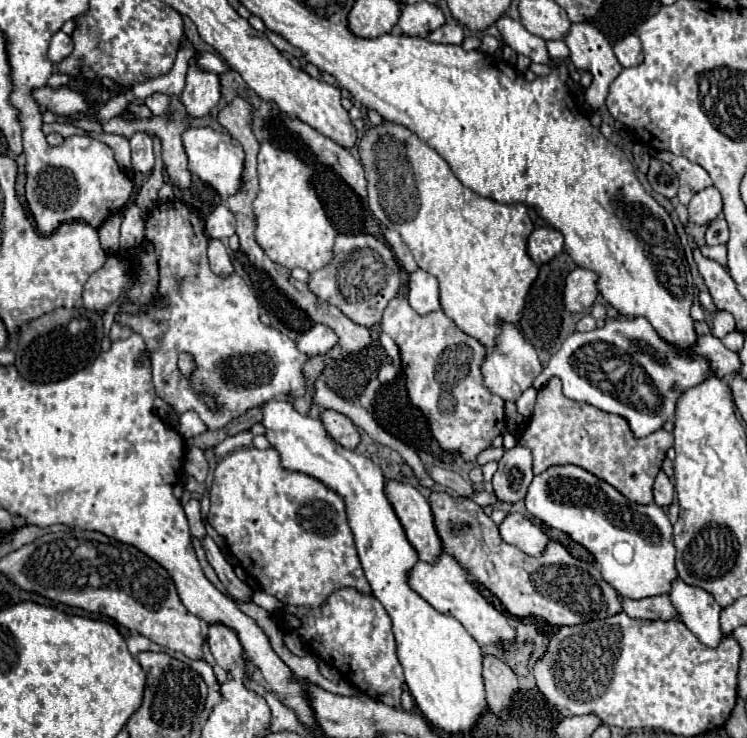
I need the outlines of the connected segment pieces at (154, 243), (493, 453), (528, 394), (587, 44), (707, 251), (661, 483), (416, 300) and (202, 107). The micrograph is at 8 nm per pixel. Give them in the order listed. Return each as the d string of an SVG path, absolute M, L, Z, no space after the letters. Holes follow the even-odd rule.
M183 202L159 204L145 224L145 254L139 260L123 260L111 254L105 266L85 282L83 306L89 310L105 310L133 282L129 298L139 300L145 310L139 316L121 314L117 320L141 334L153 352L155 394L169 402L177 414L195 410L207 424L207 430L219 430L245 410L261 406L271 398L285 394L303 396L307 390L307 378L303 374L307 354L299 352L297 340L259 320L259 302L241 276L221 278L211 272L207 262L209 242L205 221ZM163 296L171 300L171 306L165 310L157 308ZM179 352L191 352L195 356L197 372L191 378L193 386L215 394L221 412L211 412L181 376L177 368Z
M489 448L489 450L485 450L479 458L477 458L477 464L487 464L487 462L491 462L491 460L495 460L495 462L499 462L501 460L501 456L503 456L503 452L505 452L505 448Z
M533 386L527 388L527 390L521 394L521 398L517 400L517 412L519 412L521 416L529 418L529 414L533 412L533 406L535 406L535 396L537 396L537 390L535 390Z
M573 24L567 38L565 38L565 44L569 46L571 50L571 60L577 68L581 70L587 70L591 72L593 76L593 82L591 86L585 90L585 104L591 108L591 110L599 110L603 104L605 104L605 98L609 94L609 84L615 80L615 76L619 76L619 72L623 70L623 66L617 62L615 54L613 54L613 48L611 44L605 40L605 36L591 24Z
M702 246L700 247L700 251L703 256L707 258L713 258L713 260L717 260L719 264L727 264L727 248L725 246Z
M665 472L657 474L653 494L655 494L655 504L659 504L659 506L669 506L673 502L673 494L675 494L673 482L665 476Z
M417 268L409 274L409 294L407 300L411 308L419 314L427 314L433 310L439 310L439 290L437 290L437 278L429 272Z
M191 64L187 70L187 84L181 92L181 102L191 118L201 118L221 98L221 82L215 72L207 72L197 64Z

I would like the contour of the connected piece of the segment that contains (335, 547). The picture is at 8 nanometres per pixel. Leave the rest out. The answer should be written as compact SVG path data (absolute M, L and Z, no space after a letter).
M241 448L227 454L215 468L215 480L209 496L209 524L227 540L231 554L241 562L247 576L251 576L261 590L275 596L279 602L293 606L321 606L333 590L345 586L353 586L363 594L371 592L357 558L343 500L319 480L301 472L283 470L279 454L273 448Z

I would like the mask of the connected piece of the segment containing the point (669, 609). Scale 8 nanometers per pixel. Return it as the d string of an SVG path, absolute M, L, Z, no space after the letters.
M667 594L651 596L643 600L629 600L623 598L623 610L631 618L641 620L675 620L679 618L679 612L675 612L675 606L671 604L671 598Z

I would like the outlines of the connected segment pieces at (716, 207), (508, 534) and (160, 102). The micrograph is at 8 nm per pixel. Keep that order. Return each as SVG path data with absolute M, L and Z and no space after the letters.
M709 186L709 188L697 192L693 196L693 200L689 202L687 210L689 210L689 220L695 224L707 224L707 222L715 220L723 210L719 190Z
M507 514L507 518L499 524L499 534L507 544L517 546L519 550L531 556L539 556L549 542L541 528L531 524L521 514Z
M151 94L151 96L145 98L145 106L153 114L157 114L157 116L161 116L161 114L167 112L167 104L169 104L169 98L165 94Z

